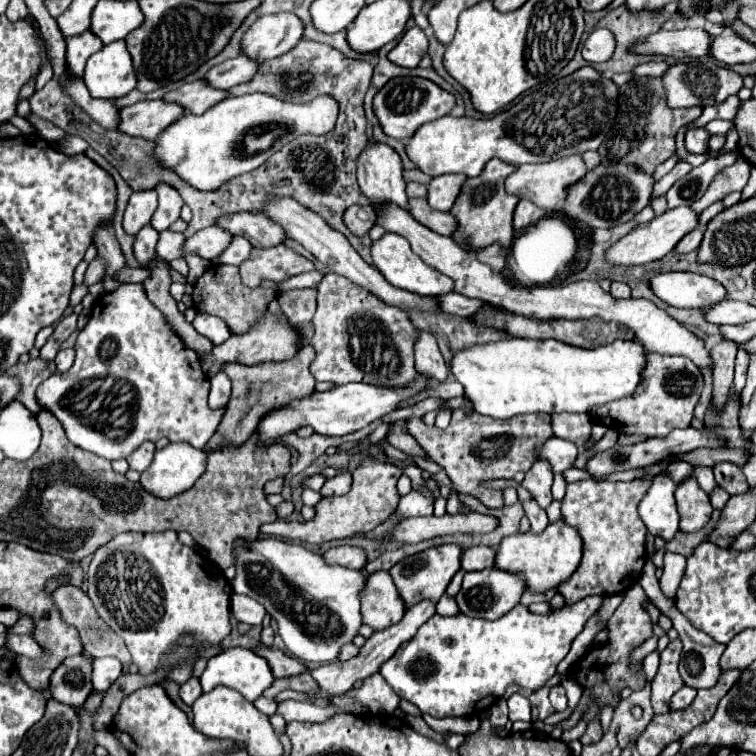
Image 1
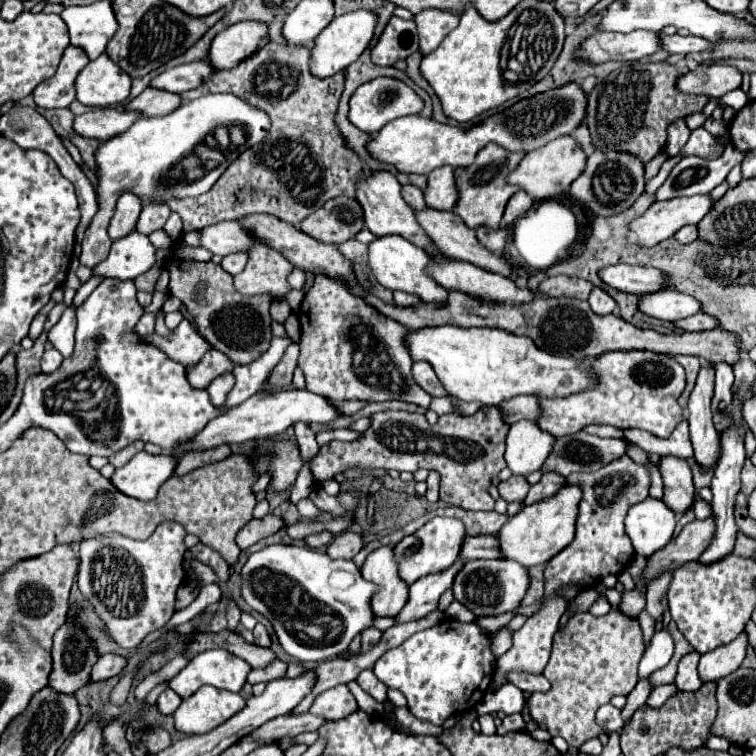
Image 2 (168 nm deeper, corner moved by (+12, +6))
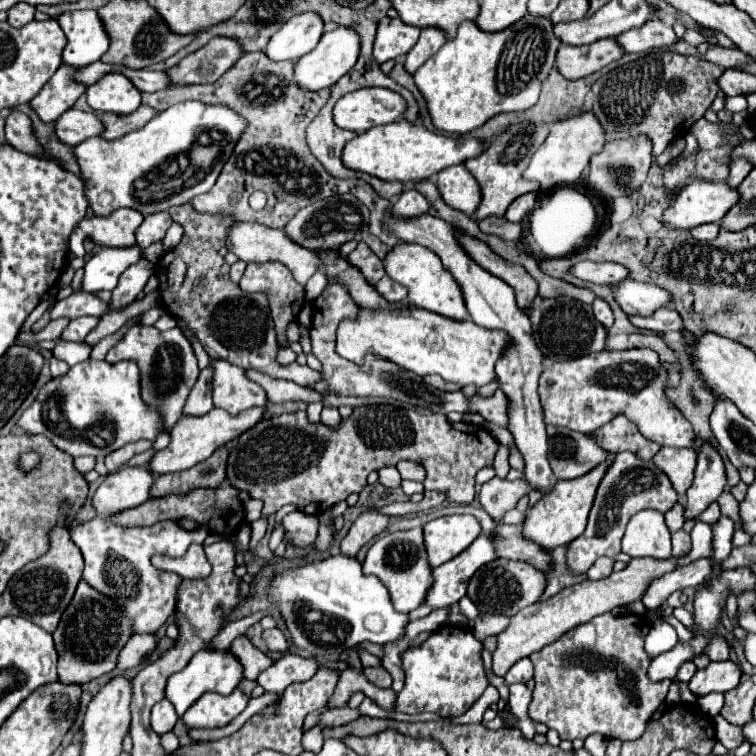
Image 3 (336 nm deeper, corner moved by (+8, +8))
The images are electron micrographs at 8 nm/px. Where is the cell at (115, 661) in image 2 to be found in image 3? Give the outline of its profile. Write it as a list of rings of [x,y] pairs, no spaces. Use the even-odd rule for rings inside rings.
[[[132,635],[126,643],[126,647],[120,651],[118,655],[118,663],[116,669],[126,671],[132,667],[138,667],[156,647],[156,639],[154,635]]]

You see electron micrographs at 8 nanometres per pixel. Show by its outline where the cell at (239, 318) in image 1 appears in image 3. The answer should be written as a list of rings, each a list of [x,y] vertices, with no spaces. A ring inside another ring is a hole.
[[[190,203],[170,207],[168,213],[184,227],[184,237],[160,259],[158,265],[160,295],[166,311],[190,325],[212,359],[224,359],[242,369],[256,369],[270,377],[290,379],[298,385],[312,385],[320,381],[318,371],[310,367],[300,367],[298,363],[280,365],[276,361],[276,329],[266,295],[244,293],[236,283],[232,283],[228,275],[230,267],[218,251],[224,247],[226,229],[234,219],[198,213]]]

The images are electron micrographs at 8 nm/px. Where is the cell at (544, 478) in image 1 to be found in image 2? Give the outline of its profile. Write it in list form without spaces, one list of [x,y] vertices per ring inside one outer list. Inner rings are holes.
[[[512,475],[508,481],[504,481],[504,483],[498,485],[500,499],[504,499],[506,503],[522,501],[526,497],[528,489],[530,489],[530,485],[528,485],[528,481],[522,475]]]

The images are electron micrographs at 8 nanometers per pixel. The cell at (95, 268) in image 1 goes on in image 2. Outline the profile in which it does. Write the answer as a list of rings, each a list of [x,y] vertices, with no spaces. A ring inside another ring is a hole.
[[[220,93],[186,101],[164,117],[142,117],[124,133],[98,145],[98,149],[94,151],[98,175],[98,213],[86,229],[80,263],[92,269],[92,265],[98,265],[108,255],[106,227],[122,193],[134,193],[136,197],[140,197],[142,205],[166,203],[172,197],[198,197],[218,181],[218,177],[244,149],[260,143],[266,137],[268,129],[270,121],[264,111],[250,107],[246,101],[240,101],[232,93]],[[234,127],[240,129],[240,135],[230,133]],[[190,157],[198,159],[198,167],[202,173],[192,183]]]

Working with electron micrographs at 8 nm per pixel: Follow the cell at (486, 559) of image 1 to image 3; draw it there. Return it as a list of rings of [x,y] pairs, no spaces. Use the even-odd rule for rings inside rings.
[[[500,523],[494,529],[494,535],[496,535],[496,555],[498,557],[526,561],[526,563],[530,563],[532,567],[536,567],[540,571],[548,569],[548,565],[550,565],[548,551],[544,551],[538,545],[526,541],[522,537],[520,525],[504,525],[504,523]]]

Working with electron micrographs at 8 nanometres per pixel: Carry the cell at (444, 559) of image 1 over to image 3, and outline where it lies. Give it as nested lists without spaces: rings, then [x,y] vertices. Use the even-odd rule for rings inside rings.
[[[472,515],[438,517],[424,525],[424,547],[428,565],[434,569],[462,553],[478,535],[480,523]]]

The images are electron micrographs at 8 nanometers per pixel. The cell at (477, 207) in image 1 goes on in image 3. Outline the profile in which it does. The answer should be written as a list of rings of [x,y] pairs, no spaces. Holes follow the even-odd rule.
[[[520,123],[520,125],[512,125],[502,137],[498,137],[482,155],[468,159],[464,165],[466,169],[474,175],[474,179],[480,185],[482,191],[482,201],[476,209],[476,213],[472,215],[474,221],[480,221],[484,217],[504,217],[508,205],[530,191],[538,191],[540,185],[536,181],[524,181],[522,179],[522,171],[528,167],[534,151],[544,143],[548,135],[548,125],[530,125],[530,123]]]

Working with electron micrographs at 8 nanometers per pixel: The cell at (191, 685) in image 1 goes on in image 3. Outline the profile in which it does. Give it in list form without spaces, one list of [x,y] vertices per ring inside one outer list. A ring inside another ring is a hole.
[[[162,699],[160,703],[156,703],[152,707],[152,729],[158,735],[172,731],[172,727],[176,725],[176,721],[178,721],[176,709],[172,707],[172,703],[168,703],[168,699]]]

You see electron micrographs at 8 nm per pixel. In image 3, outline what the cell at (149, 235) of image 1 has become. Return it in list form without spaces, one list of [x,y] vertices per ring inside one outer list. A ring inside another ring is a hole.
[[[104,247],[84,265],[82,291],[96,293],[102,289],[112,291],[118,283],[118,277],[132,265],[142,261],[142,247]]]

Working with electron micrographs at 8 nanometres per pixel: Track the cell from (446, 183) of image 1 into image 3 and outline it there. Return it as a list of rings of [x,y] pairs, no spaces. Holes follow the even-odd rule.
[[[452,165],[438,173],[438,191],[446,205],[466,215],[476,211],[480,203],[480,187],[464,165]]]

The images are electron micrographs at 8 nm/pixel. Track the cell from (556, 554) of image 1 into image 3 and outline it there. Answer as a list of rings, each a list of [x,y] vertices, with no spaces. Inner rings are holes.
[[[610,459],[600,463],[598,467],[594,467],[588,475],[584,475],[584,479],[570,479],[570,481],[558,481],[552,491],[544,493],[542,499],[528,509],[526,519],[522,523],[522,533],[528,541],[536,543],[538,547],[542,547],[544,551],[552,551],[560,545],[568,545],[570,541],[574,541],[576,537],[580,537],[586,529],[586,519],[588,519],[588,511],[592,507],[594,501],[594,493],[596,487],[602,479],[602,475],[606,473],[610,465]]]

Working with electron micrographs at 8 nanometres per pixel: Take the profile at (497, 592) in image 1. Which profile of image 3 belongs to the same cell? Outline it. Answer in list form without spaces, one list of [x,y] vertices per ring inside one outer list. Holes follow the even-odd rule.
[[[494,559],[492,563],[486,563],[472,575],[468,581],[468,597],[478,607],[482,615],[516,615],[520,609],[536,603],[546,587],[544,573],[534,569],[532,565],[524,561],[512,561],[512,559]]]

